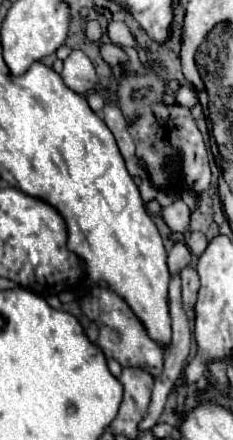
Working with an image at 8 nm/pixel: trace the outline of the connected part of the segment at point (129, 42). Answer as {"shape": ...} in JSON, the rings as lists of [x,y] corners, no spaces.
{"shape":[[[111,21],[106,28],[106,33],[114,44],[121,47],[134,47],[138,51],[139,59],[143,64],[148,61],[146,50],[138,44],[124,22]]]}

